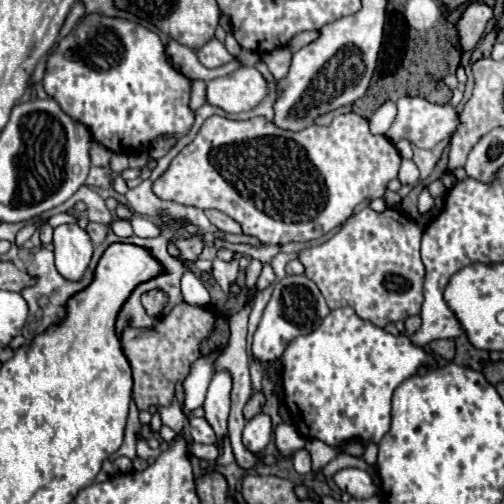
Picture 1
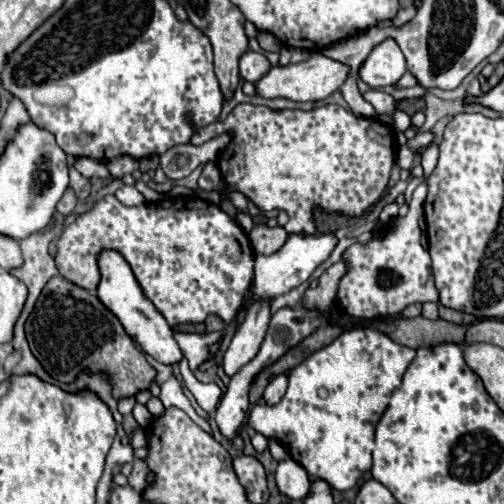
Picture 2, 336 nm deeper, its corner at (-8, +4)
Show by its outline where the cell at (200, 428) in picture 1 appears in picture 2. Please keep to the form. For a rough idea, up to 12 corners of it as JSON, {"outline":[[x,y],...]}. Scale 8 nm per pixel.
{"outline":[[352,328],[248,422],[350,490],[414,356]]}

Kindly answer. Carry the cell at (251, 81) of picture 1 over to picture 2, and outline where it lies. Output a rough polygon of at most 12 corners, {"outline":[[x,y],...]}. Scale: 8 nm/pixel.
{"outline":[[322,52],[272,66],[256,84],[264,98],[324,100],[350,66]]}

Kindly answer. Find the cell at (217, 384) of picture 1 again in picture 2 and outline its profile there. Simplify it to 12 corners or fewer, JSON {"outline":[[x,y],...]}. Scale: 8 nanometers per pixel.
{"outline":[[270,302],[248,306],[224,370],[234,376],[258,354],[270,324]]}

